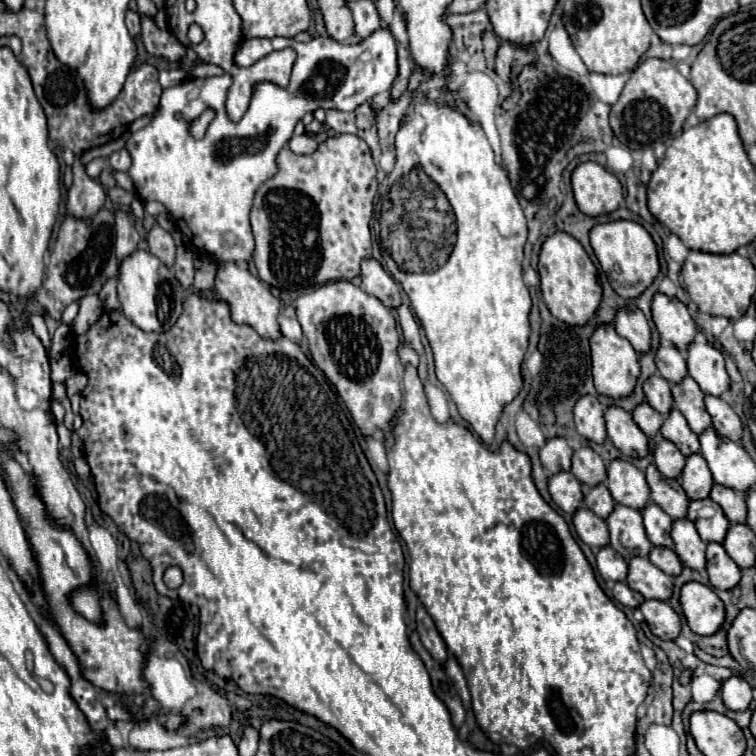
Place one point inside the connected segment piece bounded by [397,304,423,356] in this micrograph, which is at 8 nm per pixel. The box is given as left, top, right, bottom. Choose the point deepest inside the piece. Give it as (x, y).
(409, 329)

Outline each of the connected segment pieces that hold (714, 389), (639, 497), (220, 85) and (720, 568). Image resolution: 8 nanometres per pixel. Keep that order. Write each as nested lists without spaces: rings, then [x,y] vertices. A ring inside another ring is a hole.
[[[693,342],[687,348],[689,376],[699,384],[705,394],[721,396],[729,388],[729,374],[719,350],[707,342]]]
[[[613,460],[607,468],[607,488],[617,504],[633,510],[643,510],[649,502],[651,490],[645,480],[645,472],[637,470],[625,460]]]
[[[379,28],[369,38],[365,38],[361,44],[339,44],[333,38],[317,36],[311,42],[299,44],[293,38],[253,38],[245,40],[235,56],[237,64],[253,64],[267,52],[283,50],[291,46],[297,52],[297,60],[293,64],[291,80],[285,88],[279,88],[273,82],[257,82],[253,86],[253,98],[249,104],[247,114],[239,122],[227,120],[225,114],[225,94],[231,86],[231,76],[213,76],[213,78],[191,78],[179,86],[167,88],[161,94],[161,104],[157,110],[157,116],[141,130],[133,132],[127,140],[127,150],[133,158],[133,164],[129,168],[129,176],[133,180],[135,192],[143,202],[155,200],[161,202],[167,212],[171,214],[175,226],[179,228],[185,246],[195,250],[205,250],[215,262],[249,262],[253,258],[255,242],[249,226],[249,212],[253,204],[253,196],[257,188],[277,174],[277,154],[279,150],[291,140],[295,124],[307,114],[315,112],[317,108],[329,110],[343,110],[351,112],[359,104],[371,100],[375,94],[387,92],[397,78],[397,46],[389,32],[389,28]],[[207,108],[213,108],[217,112],[215,120],[209,124],[207,134],[201,140],[195,140],[191,136],[191,122],[197,120]]]
[[[721,544],[707,546],[707,574],[709,582],[719,590],[731,590],[741,580],[741,568],[727,556]]]

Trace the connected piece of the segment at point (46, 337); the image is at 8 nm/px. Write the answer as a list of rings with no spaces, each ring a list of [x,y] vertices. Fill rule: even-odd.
[[[30,314],[27,316],[27,321],[32,326],[36,336],[41,340],[48,354],[51,346],[51,339],[43,316]]]

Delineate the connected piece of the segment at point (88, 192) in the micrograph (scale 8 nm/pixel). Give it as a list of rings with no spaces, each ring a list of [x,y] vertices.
[[[77,156],[73,164],[73,186],[67,192],[67,214],[79,220],[89,220],[103,208],[105,198],[103,186],[85,174],[85,166]]]

